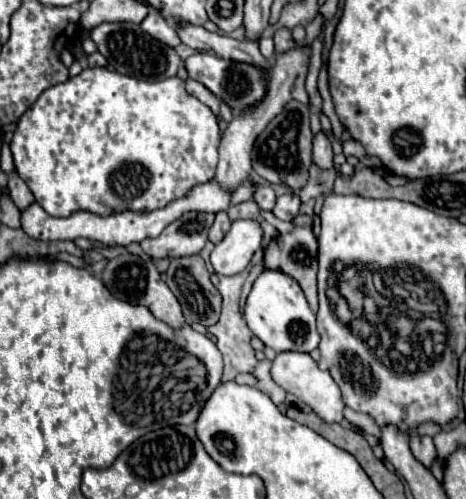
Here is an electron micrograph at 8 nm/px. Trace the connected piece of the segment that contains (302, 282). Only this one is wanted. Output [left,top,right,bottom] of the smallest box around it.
[261,225,317,313]

